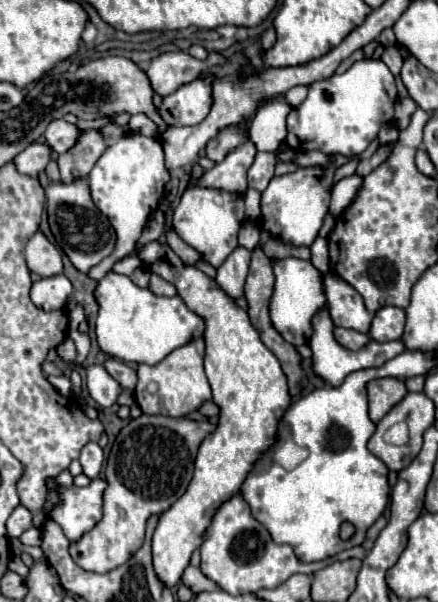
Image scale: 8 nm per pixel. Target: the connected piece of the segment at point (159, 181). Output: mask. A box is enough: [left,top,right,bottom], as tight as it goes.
[88,133,170,281]

